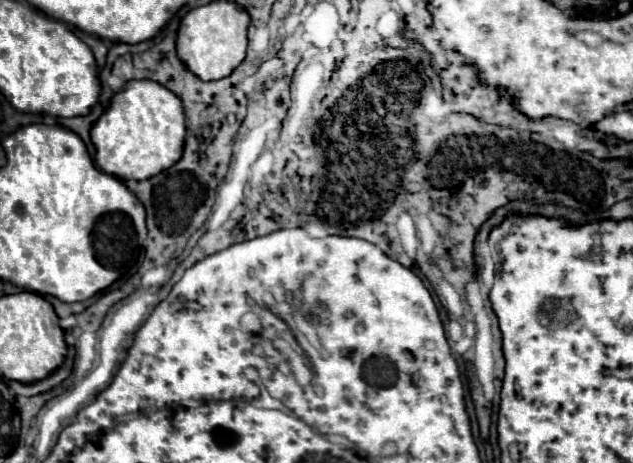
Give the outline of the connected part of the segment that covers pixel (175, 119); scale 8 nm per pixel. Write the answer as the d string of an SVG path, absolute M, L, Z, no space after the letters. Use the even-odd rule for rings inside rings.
M129 81L127 89L117 93L109 105L109 109L99 117L95 127L91 129L91 141L95 145L95 161L97 165L111 175L121 177L123 181L129 179L149 179L171 165L175 165L183 155L183 143L185 143L185 115L181 99L165 89L163 85L157 85L155 81Z

